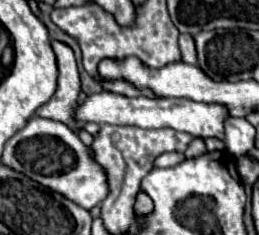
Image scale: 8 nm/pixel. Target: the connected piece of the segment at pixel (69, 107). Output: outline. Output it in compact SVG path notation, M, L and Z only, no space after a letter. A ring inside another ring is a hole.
M53 42L53 52L57 56L57 70L59 70L57 90L51 96L51 100L47 104L43 104L35 114L51 118L51 120L59 120L59 122L75 128L73 116L69 116L69 112L73 112L73 104L77 104L77 96L81 92L81 80L79 80L79 72L77 72L75 54L63 42Z

